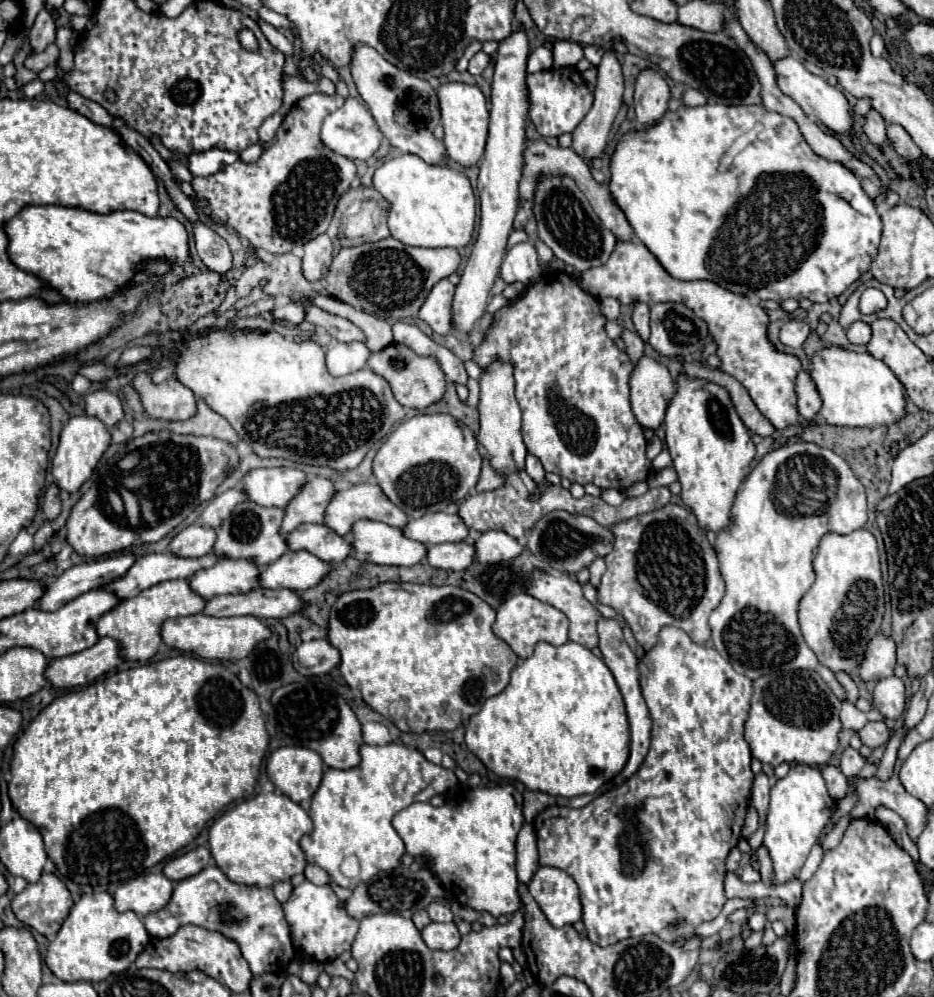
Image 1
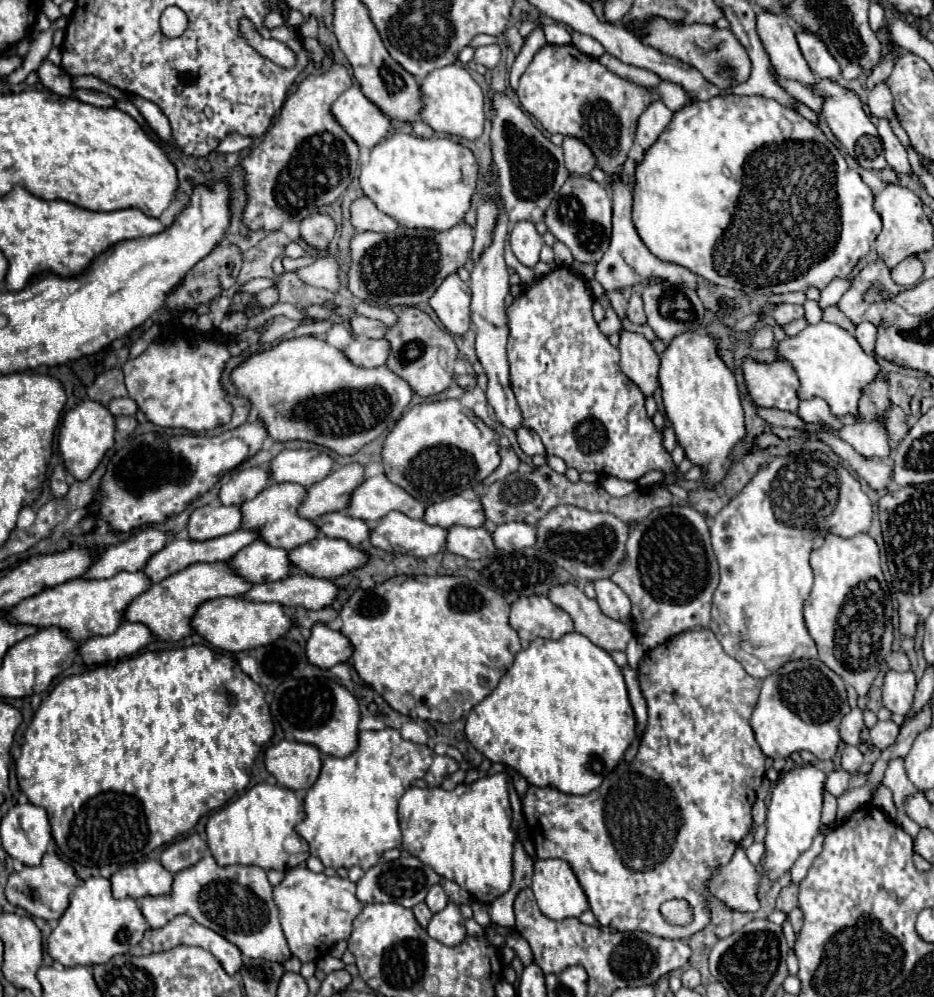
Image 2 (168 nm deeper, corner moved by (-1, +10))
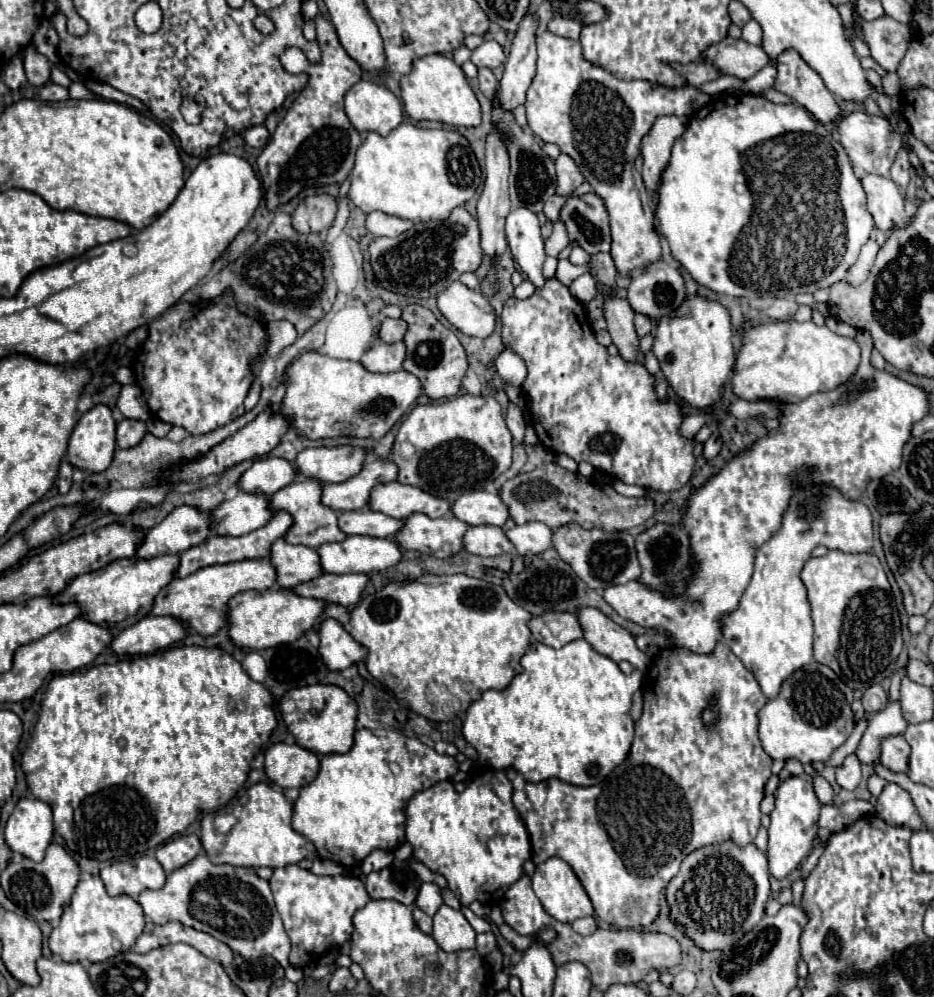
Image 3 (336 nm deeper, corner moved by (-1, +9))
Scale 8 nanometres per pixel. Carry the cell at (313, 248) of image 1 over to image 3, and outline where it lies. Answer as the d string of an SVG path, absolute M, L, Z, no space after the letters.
M317 194L317 196L307 196L303 198L295 212L291 214L295 230L301 234L313 234L313 232L323 232L331 228L337 212L337 202L329 194Z

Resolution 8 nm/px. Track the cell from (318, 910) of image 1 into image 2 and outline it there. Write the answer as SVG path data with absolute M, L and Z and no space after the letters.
M307 867L289 869L285 879L273 889L273 897L281 913L281 925L289 941L289 949L301 959L301 963L321 959L337 941L349 939L351 923L363 909L355 897L355 883L341 877L313 873Z

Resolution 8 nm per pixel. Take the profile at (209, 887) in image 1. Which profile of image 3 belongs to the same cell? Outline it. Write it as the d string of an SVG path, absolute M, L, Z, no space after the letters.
M203 852L193 858L187 866L181 866L179 870L173 870L167 876L167 882L163 888L159 890L143 890L137 898L137 902L141 904L143 912L147 918L151 918L155 924L163 924L163 922L183 922L185 926L191 926L199 932L211 934L213 938L225 942L233 952L243 954L245 958L251 956L259 956L259 954L267 954L273 956L283 968L289 966L289 936L283 928L283 922L279 918L279 912L275 908L273 902L273 894L269 888L267 880L261 880L253 868L237 868L237 866L229 866L229 864L213 864Z

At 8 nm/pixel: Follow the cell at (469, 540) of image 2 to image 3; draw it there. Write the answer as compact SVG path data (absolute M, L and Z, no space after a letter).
M471 526L465 534L465 550L477 556L501 556L513 552L513 544L497 526Z

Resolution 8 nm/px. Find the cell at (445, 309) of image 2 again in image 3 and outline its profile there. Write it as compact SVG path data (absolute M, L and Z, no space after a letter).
M453 282L437 298L437 304L443 316L469 336L487 338L495 330L497 314L489 300L481 292L471 290L461 282Z

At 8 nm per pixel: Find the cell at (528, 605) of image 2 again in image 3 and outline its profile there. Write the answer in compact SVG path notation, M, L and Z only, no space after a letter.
M547 612L543 616L535 616L529 622L533 638L551 648L561 648L573 640L583 638L583 628L575 614L567 612Z

